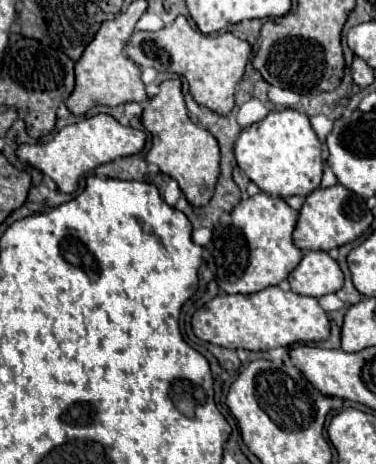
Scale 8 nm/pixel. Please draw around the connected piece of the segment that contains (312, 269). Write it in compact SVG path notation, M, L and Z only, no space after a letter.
M308 251L300 265L290 273L288 281L292 291L298 295L322 297L342 289L344 275L326 251Z

